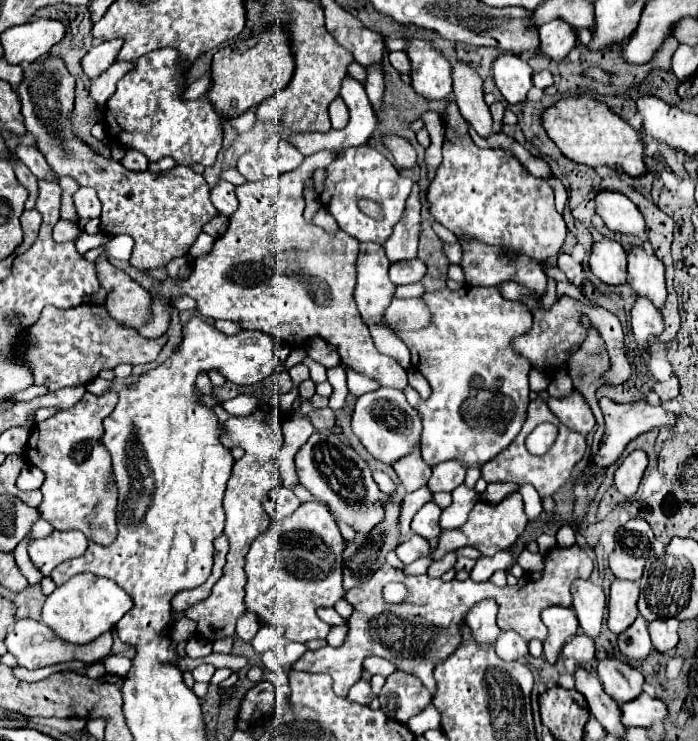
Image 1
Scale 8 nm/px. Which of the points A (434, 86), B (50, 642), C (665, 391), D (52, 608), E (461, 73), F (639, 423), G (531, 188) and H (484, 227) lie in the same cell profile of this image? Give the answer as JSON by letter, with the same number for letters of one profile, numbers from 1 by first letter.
{"A":1,"B":2,"C":3,"D":4,"E":5,"F":6,"G":7,"H":7}

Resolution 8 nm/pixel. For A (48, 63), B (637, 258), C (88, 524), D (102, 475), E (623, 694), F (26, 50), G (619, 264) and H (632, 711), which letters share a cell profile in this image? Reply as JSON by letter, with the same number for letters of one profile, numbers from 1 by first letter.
{"A":1,"B":2,"C":3,"D":3,"E":4,"F":5,"G":6,"H":7}

